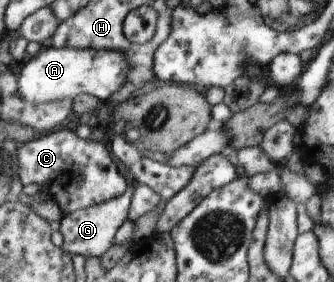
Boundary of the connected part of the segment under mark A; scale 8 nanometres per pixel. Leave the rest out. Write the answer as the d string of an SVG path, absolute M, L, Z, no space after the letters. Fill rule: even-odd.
M51 47L39 52L35 58L17 64L17 67L16 94L31 105L72 100L81 94L105 101L128 81L128 60L116 51L104 49Z

